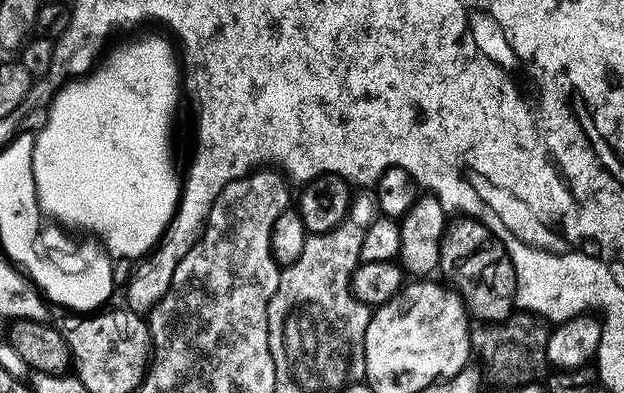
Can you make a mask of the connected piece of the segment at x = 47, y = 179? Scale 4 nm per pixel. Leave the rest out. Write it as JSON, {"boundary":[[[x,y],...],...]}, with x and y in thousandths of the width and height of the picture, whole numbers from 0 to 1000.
{"boundary":[[[215,97],[197,117],[189,117],[176,140],[171,135],[162,150],[160,163],[152,165],[143,188],[123,201],[107,206],[106,216],[85,242],[80,270],[80,293],[67,321],[67,333],[59,333],[54,354],[54,384],[51,387],[51,438],[58,468],[58,499],[61,501],[61,532],[75,557],[88,555],[106,575],[120,575],[125,585],[139,585],[152,595],[155,613],[178,659],[221,656],[239,649],[260,593],[266,588],[266,573],[285,532],[288,501],[288,433],[279,425],[279,308],[285,300],[285,257],[295,249],[295,188],[288,176],[288,148],[279,127],[260,97]]]}

